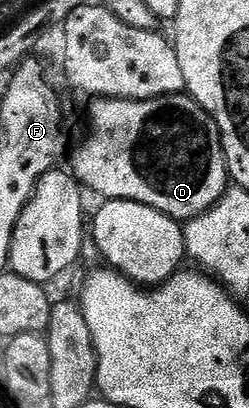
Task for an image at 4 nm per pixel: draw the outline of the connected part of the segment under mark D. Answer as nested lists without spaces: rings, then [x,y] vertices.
[[[188,92],[172,93],[166,97],[139,99],[138,101],[102,97],[94,100],[92,104],[94,105],[89,109],[89,138],[86,139],[85,146],[82,149],[74,151],[73,166],[71,166],[73,176],[81,182],[88,192],[90,189],[91,192],[98,193],[101,199],[111,201],[138,201],[163,211],[169,217],[175,218],[176,221],[188,223],[194,221],[199,215],[203,215],[215,203],[219,203],[219,199],[225,194],[226,189],[230,188],[231,178],[229,169],[225,165],[225,152],[221,146],[219,127],[215,123],[215,119],[211,119],[209,112],[194,97],[189,96]]]

